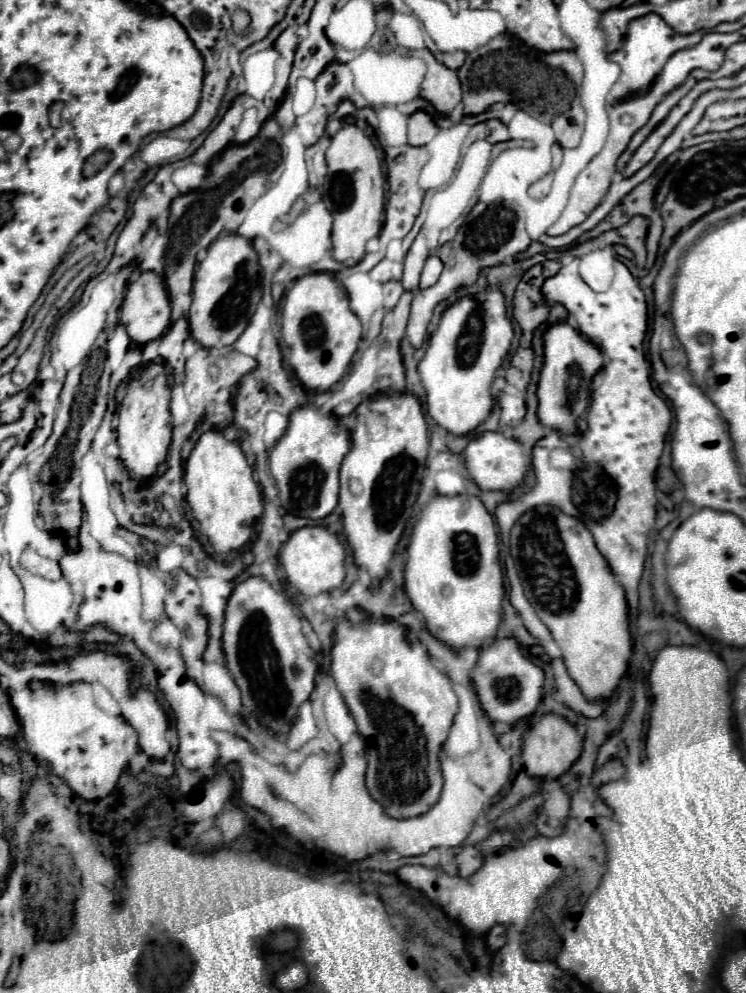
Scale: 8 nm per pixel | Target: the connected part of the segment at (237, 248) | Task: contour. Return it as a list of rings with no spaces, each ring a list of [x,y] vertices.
[[[221,234],[211,242],[205,260],[195,268],[193,304],[187,316],[191,338],[205,348],[233,344],[249,324],[249,318],[261,300],[261,288],[257,288],[259,258],[251,240],[239,234]]]

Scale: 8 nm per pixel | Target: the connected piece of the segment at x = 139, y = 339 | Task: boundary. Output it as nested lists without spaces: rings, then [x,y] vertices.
[[[151,270],[139,274],[135,282],[129,284],[123,308],[121,308],[121,324],[127,328],[131,340],[139,346],[159,338],[171,324],[171,302],[167,296],[167,288],[163,284],[163,276]]]

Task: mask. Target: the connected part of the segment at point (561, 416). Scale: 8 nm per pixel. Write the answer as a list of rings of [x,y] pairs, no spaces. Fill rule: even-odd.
[[[557,322],[547,328],[543,334],[543,368],[539,374],[537,384],[537,398],[539,398],[539,420],[543,426],[557,428],[567,434],[577,432],[577,422],[587,408],[587,390],[593,374],[603,366],[601,350],[585,340],[573,326],[567,322]]]

